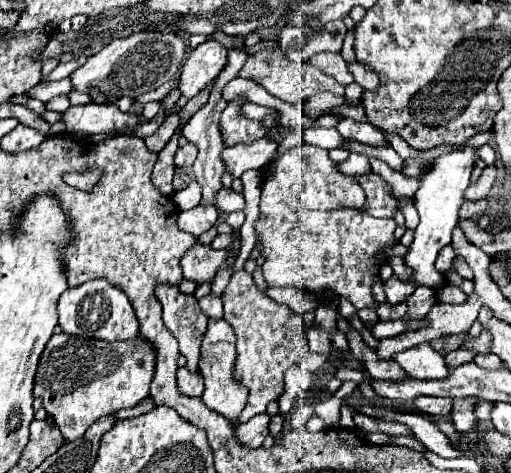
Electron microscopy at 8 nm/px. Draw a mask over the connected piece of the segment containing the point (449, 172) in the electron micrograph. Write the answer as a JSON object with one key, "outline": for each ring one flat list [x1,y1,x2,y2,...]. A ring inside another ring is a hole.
{"outline":[[464,144,464,146,458,146,450,152,444,152,438,158,434,158,430,162,430,166,420,174,420,188,416,190,416,196,414,196,414,204,420,214,420,224,414,230,414,242,410,244,410,250,406,254,406,264,414,270,414,274,410,280,398,280,396,276,392,276,384,284,386,300,390,304,404,302,418,286,436,288,438,284,442,284,444,276,434,270,434,260,436,260,440,248,450,244,450,240,452,240,452,230,458,224,458,210,460,210,462,202,466,200,464,192,470,184,470,174,472,174,476,160,478,160,478,148]]}

